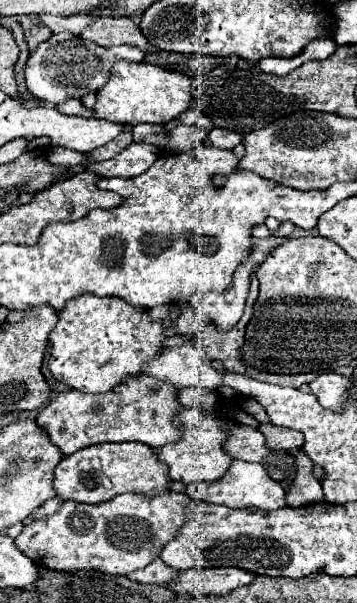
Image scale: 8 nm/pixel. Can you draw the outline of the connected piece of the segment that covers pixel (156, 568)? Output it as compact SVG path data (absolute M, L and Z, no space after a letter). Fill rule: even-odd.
M157 557L153 563L149 563L147 567L139 569L139 571L133 571L129 573L127 577L131 581L137 581L137 583L153 583L153 585L167 585L169 581L173 581L177 577L179 571L163 565L163 561Z

